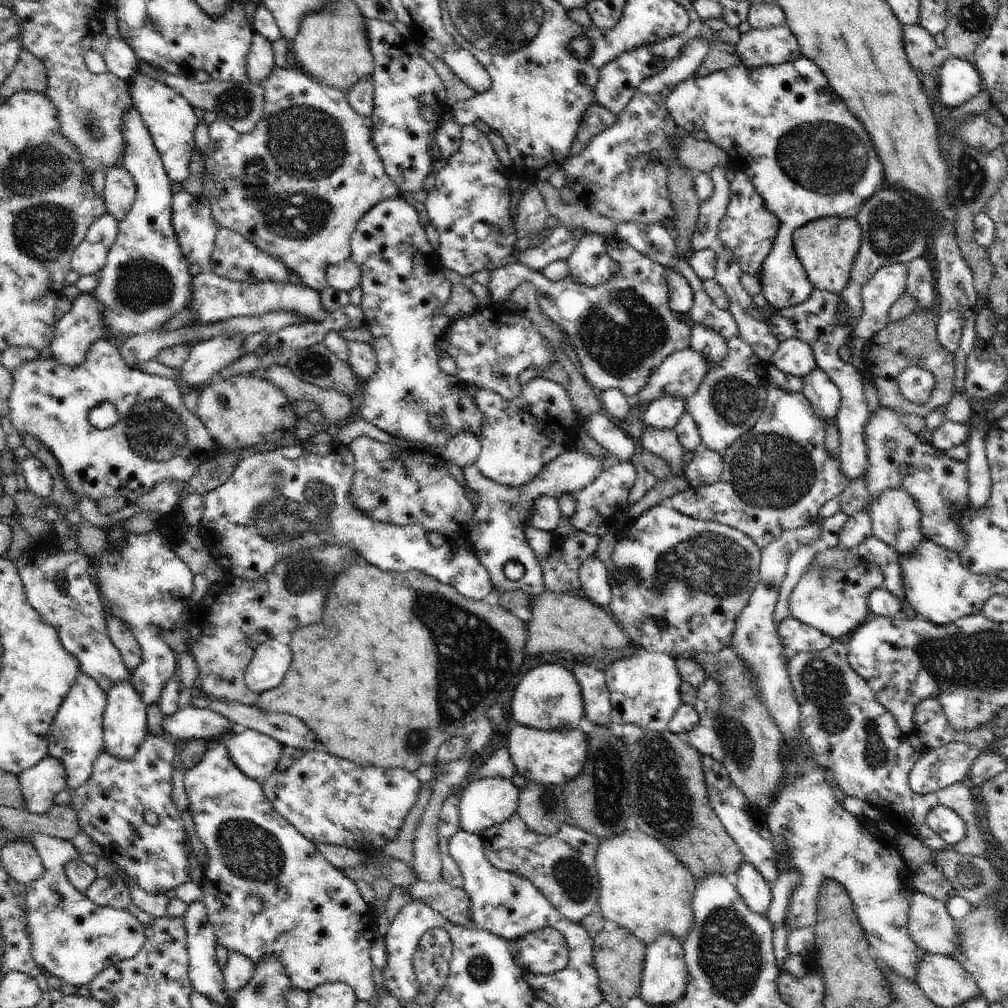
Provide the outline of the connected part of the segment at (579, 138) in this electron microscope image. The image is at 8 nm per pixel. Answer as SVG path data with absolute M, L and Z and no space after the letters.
M600 104L590 106L586 110L586 115L578 128L574 142L572 142L572 150L570 150L568 156L574 157L580 155L600 132L604 132L606 128L609 128L616 122L616 118L610 110L606 110Z

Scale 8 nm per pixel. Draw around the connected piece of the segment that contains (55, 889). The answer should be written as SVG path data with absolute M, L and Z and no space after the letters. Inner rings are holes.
M38 833L32 844L46 870L40 880L25 886L28 890L26 928L32 938L32 958L38 967L46 968L62 984L88 986L102 970L133 958L141 950L145 940L144 928L128 910L96 905L74 888L66 876L66 864L74 858L81 859L83 854L68 840Z

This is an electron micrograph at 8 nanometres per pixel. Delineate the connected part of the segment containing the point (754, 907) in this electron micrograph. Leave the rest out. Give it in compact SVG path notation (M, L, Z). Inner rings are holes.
M742 862L740 870L735 873L734 884L746 906L757 914L767 914L771 904L772 886L760 876L756 866Z

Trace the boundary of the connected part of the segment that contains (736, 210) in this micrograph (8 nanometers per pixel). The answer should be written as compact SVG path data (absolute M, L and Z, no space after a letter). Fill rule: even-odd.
M736 171L734 180L730 182L730 200L728 200L726 215L722 216L721 220L717 242L732 250L742 272L758 278L761 283L760 272L762 272L764 258L771 252L780 224L770 210L765 210L764 198L756 191L750 178L741 171Z

